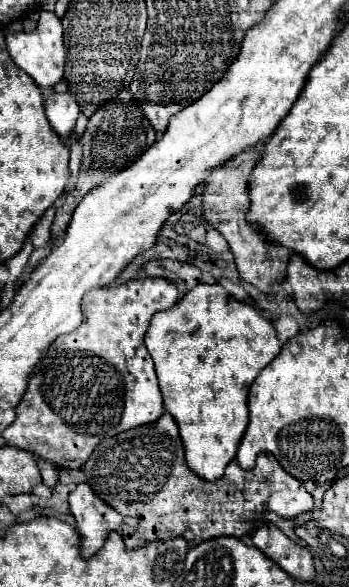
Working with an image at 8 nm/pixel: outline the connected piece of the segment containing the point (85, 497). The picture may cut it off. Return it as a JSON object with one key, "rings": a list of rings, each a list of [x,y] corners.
{"rings":[[[87,484],[75,486],[69,494],[69,504],[81,534],[83,558],[93,556],[103,546],[103,538],[107,538],[109,532],[121,530],[121,526],[129,522],[125,516],[119,516],[117,510],[111,510],[107,502],[103,504],[103,500]]]}

